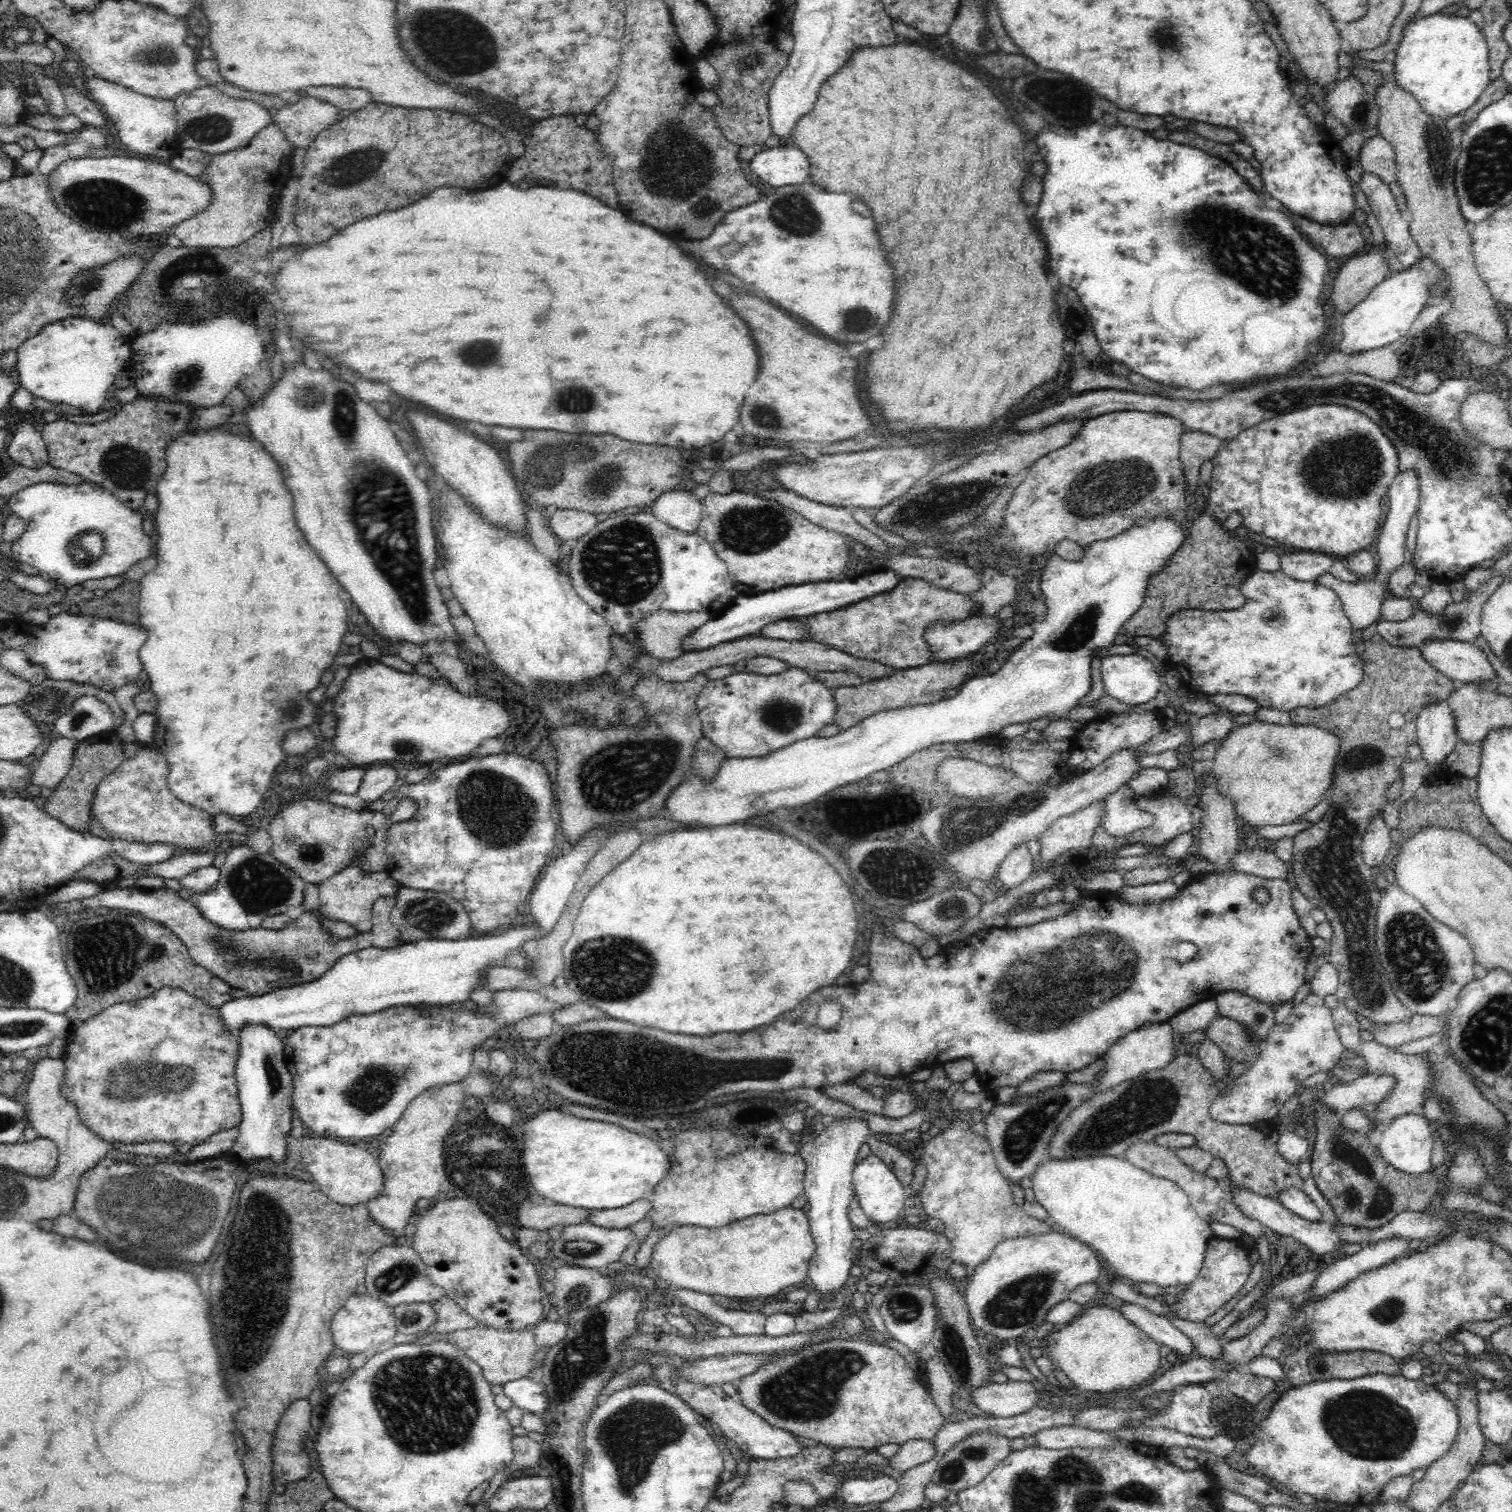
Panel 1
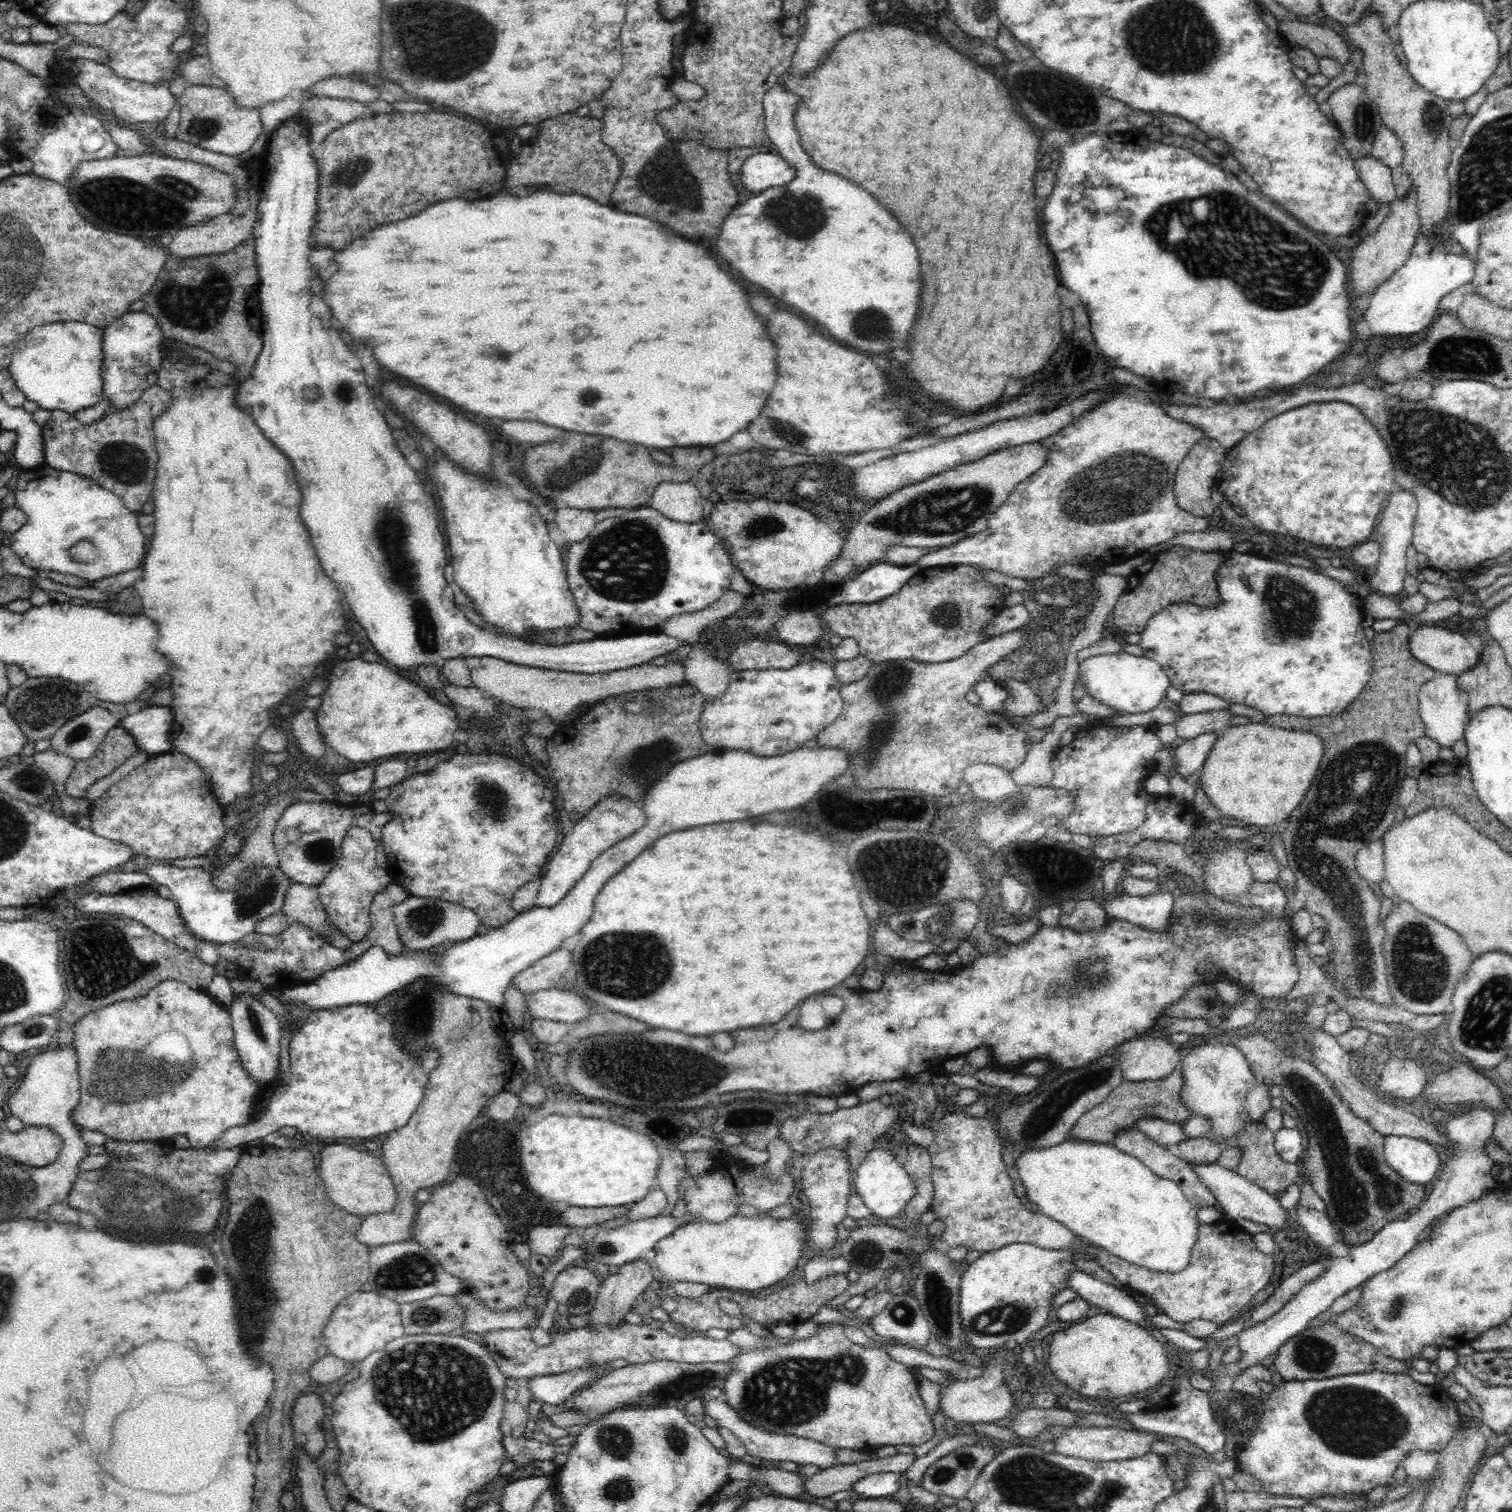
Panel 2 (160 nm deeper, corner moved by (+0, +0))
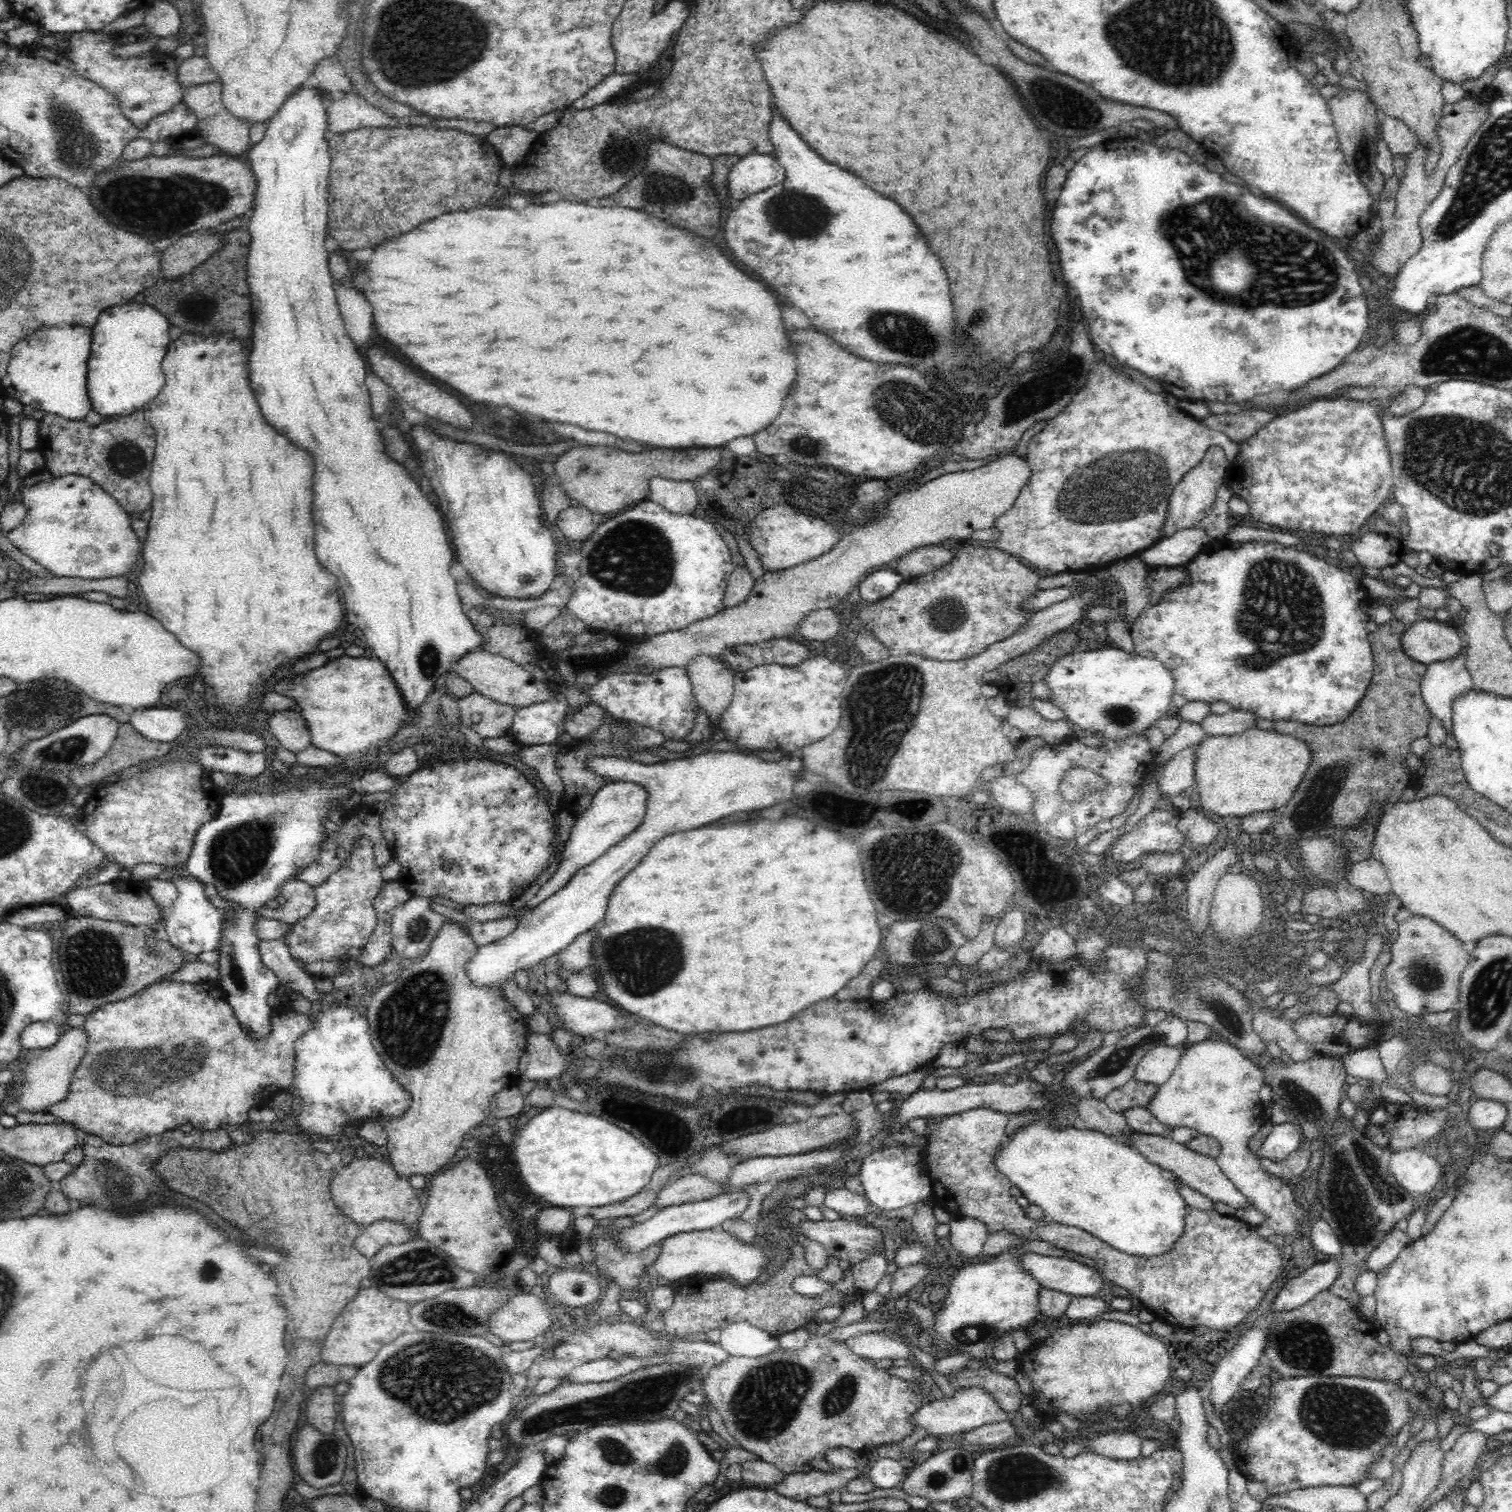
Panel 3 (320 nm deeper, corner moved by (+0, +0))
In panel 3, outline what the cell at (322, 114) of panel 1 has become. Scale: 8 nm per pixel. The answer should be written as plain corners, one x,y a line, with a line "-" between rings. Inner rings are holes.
351,91
343,94
340,99
332,101
332,104
327,107
327,133
325,138
329,139
332,133
342,134
346,131
353,131
360,127
392,127
396,126
398,119
380,109
374,107
359,95
356,91

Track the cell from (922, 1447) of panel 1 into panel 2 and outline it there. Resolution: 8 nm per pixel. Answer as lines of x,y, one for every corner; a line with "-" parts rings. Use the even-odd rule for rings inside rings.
912,1454
869,1459
858,1463
838,1463
832,1467
819,1468
818,1472
804,1479
804,1499
831,1497
840,1491
852,1489
856,1482
869,1474
904,1472
915,1461

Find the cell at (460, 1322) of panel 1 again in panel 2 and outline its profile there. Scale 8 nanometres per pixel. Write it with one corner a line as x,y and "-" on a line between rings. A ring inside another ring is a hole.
469,1294
457,1295
456,1301
465,1309
463,1328
469,1332
484,1334
499,1330
530,1329
538,1321
536,1307
489,1310
483,1302

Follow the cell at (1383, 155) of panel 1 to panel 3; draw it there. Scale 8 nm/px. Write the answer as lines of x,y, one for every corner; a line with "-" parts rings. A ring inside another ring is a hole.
1389,115
1381,122
1381,136
1394,156
1407,155
1419,142
1417,134
1404,121

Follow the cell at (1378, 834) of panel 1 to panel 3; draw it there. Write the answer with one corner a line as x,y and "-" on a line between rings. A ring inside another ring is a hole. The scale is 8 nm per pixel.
1373,854
1370,858
1355,862
1348,874
1348,883
1361,894
1389,894
1393,892
1384,865

